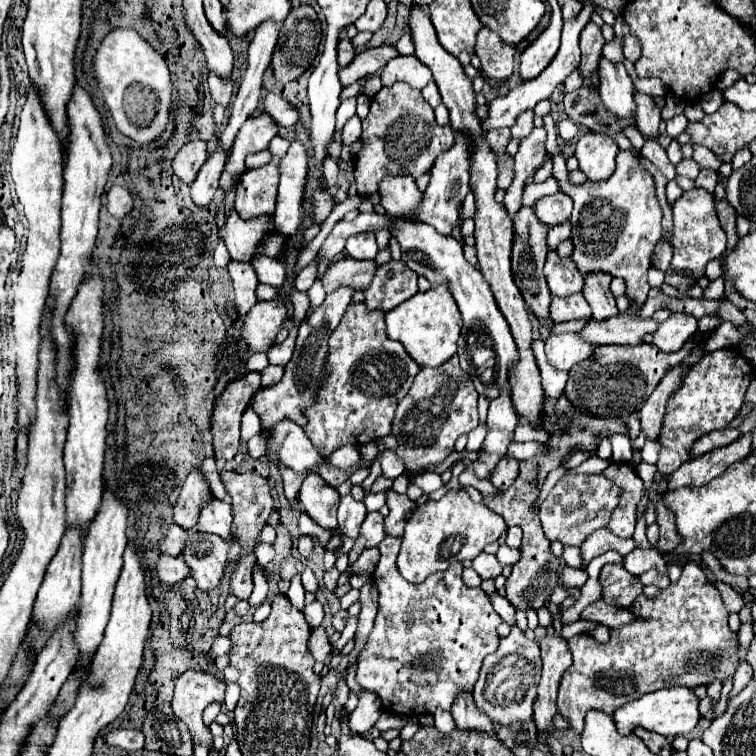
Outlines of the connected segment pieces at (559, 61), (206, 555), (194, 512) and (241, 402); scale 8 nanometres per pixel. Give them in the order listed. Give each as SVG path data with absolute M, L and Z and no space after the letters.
M587 4L587 8L583 8L577 18L565 22L563 32L561 32L561 48L559 48L559 52L555 54L553 62L551 62L537 78L521 82L519 86L515 86L513 90L509 90L507 96L497 96L497 98L489 104L489 118L487 118L487 120L481 120L481 126L485 128L485 132L487 132L489 128L501 128L501 126L509 126L509 128L511 128L511 126L515 124L515 118L517 118L519 112L525 112L525 110L529 110L529 108L535 108L537 102L549 98L551 92L577 68L579 58L581 58L579 48L577 48L577 40L579 40L581 28L585 28L585 24L589 22L589 14L591 14L593 10L595 10L595 8L593 8L591 4Z
M199 534L199 540L195 544L185 546L181 558L193 570L193 578L197 580L197 586L201 590L217 590L225 574L227 554L229 544L225 540L221 540L219 536Z
M193 468L185 480L185 486L181 490L181 496L173 508L175 512L175 524L183 526L185 530L193 528L197 524L197 518L201 514L201 510L211 502L211 488L209 482L205 480L203 472L197 468Z
M249 372L245 380L237 380L237 384L229 384L217 398L213 418L211 418L211 434L215 458L233 460L239 452L239 424L241 414L245 412L249 400L261 386L261 374Z

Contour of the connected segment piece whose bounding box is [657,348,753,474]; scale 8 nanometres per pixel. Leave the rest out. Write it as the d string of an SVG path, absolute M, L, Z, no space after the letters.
M727 348L709 352L699 364L689 370L683 386L669 398L669 408L665 412L665 420L657 438L661 444L657 470L661 474L671 474L683 462L687 462L691 458L689 452L693 448L693 442L699 440L703 434L729 426L743 404L751 376L753 366L737 350Z

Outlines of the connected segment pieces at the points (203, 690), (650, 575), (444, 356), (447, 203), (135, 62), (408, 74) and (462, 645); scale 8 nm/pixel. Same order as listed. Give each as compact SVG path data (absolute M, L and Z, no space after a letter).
M185 670L175 682L175 694L171 700L171 708L175 716L179 716L191 730L193 740L199 740L203 746L211 748L213 736L211 730L203 724L203 710L211 702L223 704L225 698L225 682L213 676L207 670Z
M649 570L645 573L643 573L641 576L639 576L639 579L641 580L641 583L644 586L648 585L654 585L654 586L662 586L658 587L660 589L667 588L669 586L670 578L668 574L663 573L663 578L661 576L658 576L658 572L656 570Z
M433 286L427 292L415 294L411 300L399 304L385 314L387 338L403 344L405 352L419 364L437 368L457 352L457 340L461 334L461 314L449 290L443 286Z
M455 134L455 146L451 150L443 152L441 156L437 156L437 160L431 168L431 180L429 180L427 190L423 192L421 204L409 216L403 216L403 218L409 222L429 224L439 234L451 236L453 228L459 222L459 208L461 208L467 192L469 192L469 162L465 160L465 140L461 140L461 136Z
M113 30L107 34L97 50L93 72L121 134L135 142L151 144L165 132L173 102L169 66L165 58L155 52L151 44L145 42L135 30Z
M397 56L397 60L389 60L389 64L381 70L381 82L383 86L405 82L411 88L421 90L427 86L427 82L431 82L431 72L415 56Z
M387 536L377 548L381 552L379 564L373 572L373 582L379 588L379 612L375 626L367 638L365 648L359 654L357 682L377 694L383 702L385 712L395 712L403 716L433 714L435 708L451 710L451 704L461 692L461 688L473 688L477 682L477 672L487 654L495 652L499 646L497 626L501 624L499 614L493 610L489 596L481 588L469 588L461 580L463 564L455 562L445 572L429 576L421 584L409 584L395 568L401 538Z

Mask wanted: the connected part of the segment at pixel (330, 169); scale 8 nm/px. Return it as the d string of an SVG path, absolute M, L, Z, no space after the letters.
M328 154L324 163L323 163L323 168L324 168L324 176L326 180L331 183L331 184L336 184L338 181L338 165L335 160L333 160L330 155Z

